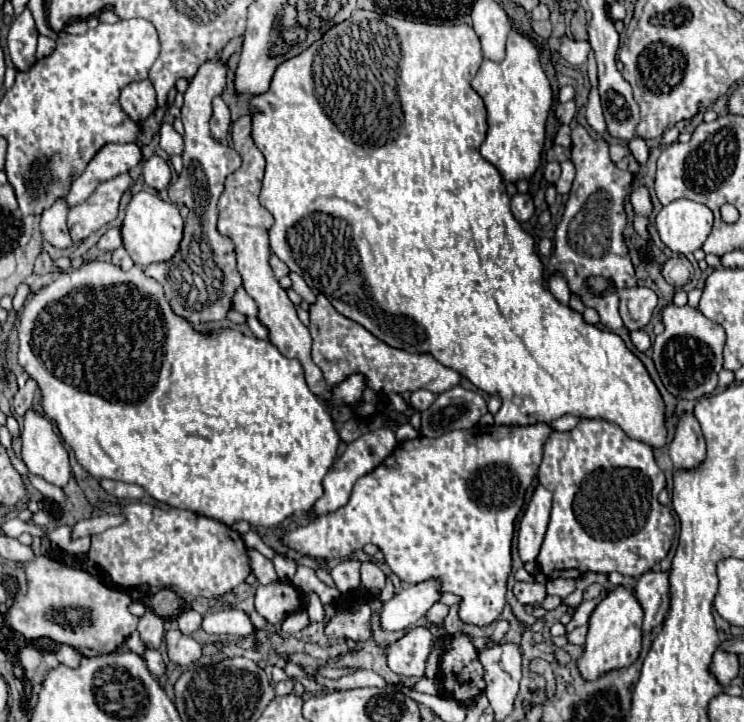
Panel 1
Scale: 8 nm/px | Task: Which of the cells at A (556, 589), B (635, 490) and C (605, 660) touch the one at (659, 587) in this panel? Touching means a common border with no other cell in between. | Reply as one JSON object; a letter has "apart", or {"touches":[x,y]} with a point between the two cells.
{"A":"apart","B":{"touches":[646,572]},"C":{"touches":[641,608]}}

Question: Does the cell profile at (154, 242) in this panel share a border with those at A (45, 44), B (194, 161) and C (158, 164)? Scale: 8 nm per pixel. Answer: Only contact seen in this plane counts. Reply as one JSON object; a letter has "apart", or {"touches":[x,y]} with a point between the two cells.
{"A":"apart","B":{"touches":[175,251]},"C":{"touches":[151,190]}}

